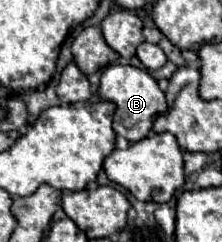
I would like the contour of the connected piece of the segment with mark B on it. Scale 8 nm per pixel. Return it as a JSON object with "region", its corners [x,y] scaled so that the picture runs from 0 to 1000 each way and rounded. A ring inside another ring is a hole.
{"region":[[[550,264],[486,273],[450,314],[441,388],[459,413],[523,430],[505,529],[532,562],[559,562],[577,587],[622,587],[622,579],[658,570],[667,545],[685,537],[703,479],[721,479],[757,455],[739,380],[712,364],[712,339],[658,289],[631,289],[604,273],[550,273]]]}

